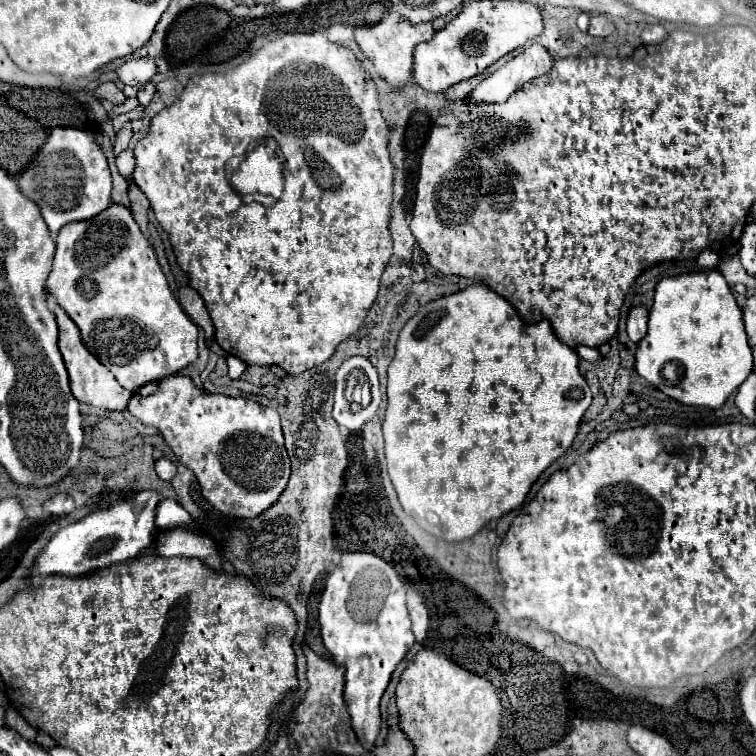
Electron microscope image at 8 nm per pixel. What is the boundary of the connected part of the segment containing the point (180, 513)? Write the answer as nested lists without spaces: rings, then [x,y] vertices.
[[[162,499],[156,507],[156,527],[158,529],[174,529],[174,527],[182,527],[194,529],[194,523],[188,515],[188,511],[182,509],[182,505],[174,499]]]

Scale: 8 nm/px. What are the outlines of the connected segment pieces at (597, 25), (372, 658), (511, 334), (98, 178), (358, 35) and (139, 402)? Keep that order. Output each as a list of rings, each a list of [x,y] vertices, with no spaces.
[[[592,15],[590,17],[590,29],[588,29],[590,35],[594,35],[594,37],[608,37],[614,31],[616,31],[616,27],[606,15]]]
[[[344,553],[340,565],[328,575],[318,605],[320,635],[336,663],[346,667],[344,699],[352,727],[362,745],[374,745],[380,733],[380,699],[400,659],[414,645],[406,609],[406,587],[396,571],[372,553]]]
[[[470,285],[464,291],[458,291],[458,293],[426,303],[400,331],[400,337],[396,343],[396,355],[388,367],[388,407],[386,407],[384,423],[382,423],[382,431],[386,439],[388,473],[390,473],[390,479],[394,483],[394,489],[398,493],[398,499],[404,511],[412,515],[416,523],[428,533],[432,533],[434,537],[442,537],[446,541],[462,541],[462,539],[472,537],[486,525],[486,521],[498,519],[500,515],[512,511],[526,499],[538,475],[552,461],[564,455],[566,449],[572,445],[578,433],[582,415],[590,403],[592,403],[592,393],[590,393],[586,379],[578,371],[576,351],[572,351],[568,345],[556,339],[546,319],[526,325],[516,315],[516,309],[512,309],[510,303],[506,303],[506,299],[492,293],[486,285]]]
[[[58,127],[42,147],[30,169],[18,179],[20,191],[38,203],[50,233],[58,233],[66,223],[86,221],[110,205],[110,169],[94,139],[80,129]]]
[[[396,11],[388,13],[380,23],[376,25],[364,25],[354,30],[355,40],[360,45],[362,53],[372,61],[376,73],[384,77],[392,87],[402,87],[412,81],[412,51],[418,43],[432,39],[434,27],[432,23],[408,23],[402,15],[396,15]]]
[[[172,375],[140,387],[128,411],[144,425],[156,427],[176,457],[194,471],[204,499],[224,515],[256,517],[272,507],[290,479],[290,459],[284,447],[280,415],[260,403],[208,395],[188,377]]]

